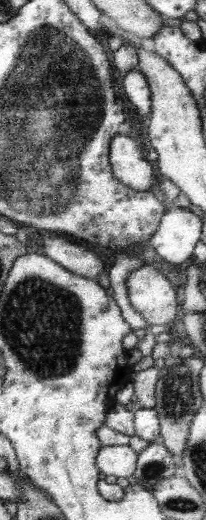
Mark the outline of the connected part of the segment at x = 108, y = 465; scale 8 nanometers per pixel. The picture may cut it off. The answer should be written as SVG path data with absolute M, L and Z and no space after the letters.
M113 445L113 447L103 447L103 451L97 457L99 469L105 475L113 477L135 477L139 469L139 457L129 445Z

